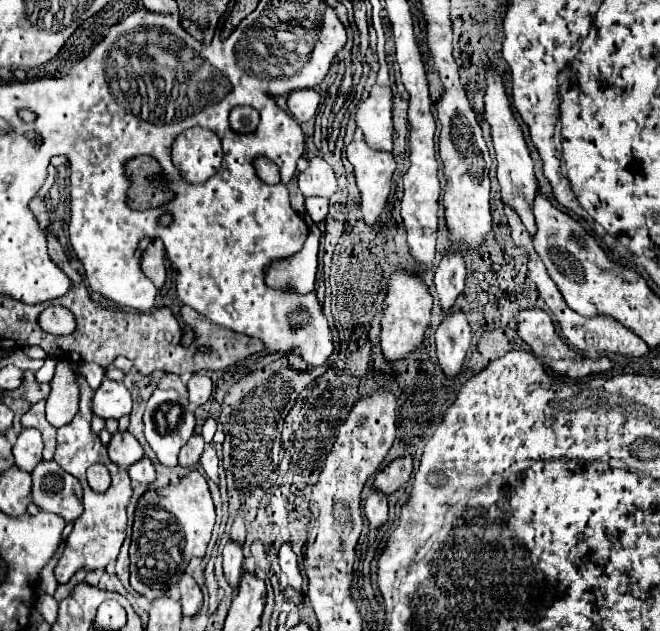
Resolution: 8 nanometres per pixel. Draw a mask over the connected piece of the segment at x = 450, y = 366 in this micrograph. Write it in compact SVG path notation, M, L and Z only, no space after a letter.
M452 311L436 329L436 355L438 363L448 379L456 377L462 367L470 347L470 325L462 311Z

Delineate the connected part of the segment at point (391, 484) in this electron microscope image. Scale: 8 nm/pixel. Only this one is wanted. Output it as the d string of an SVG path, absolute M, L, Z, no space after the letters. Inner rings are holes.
M410 457L396 459L376 475L374 489L384 495L392 495L410 481L410 475L412 475L412 459Z

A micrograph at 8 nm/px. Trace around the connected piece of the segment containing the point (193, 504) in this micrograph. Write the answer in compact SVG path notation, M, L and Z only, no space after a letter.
M198 471L182 477L178 485L148 491L136 507L130 545L130 585L148 601L158 599L178 583L192 555L204 557L214 527L214 503L206 479Z

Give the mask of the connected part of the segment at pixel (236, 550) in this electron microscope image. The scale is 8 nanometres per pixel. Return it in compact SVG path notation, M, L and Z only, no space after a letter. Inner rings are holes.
M230 539L224 547L224 575L226 575L226 581L236 589L238 587L238 581L242 577L242 547L238 541Z

